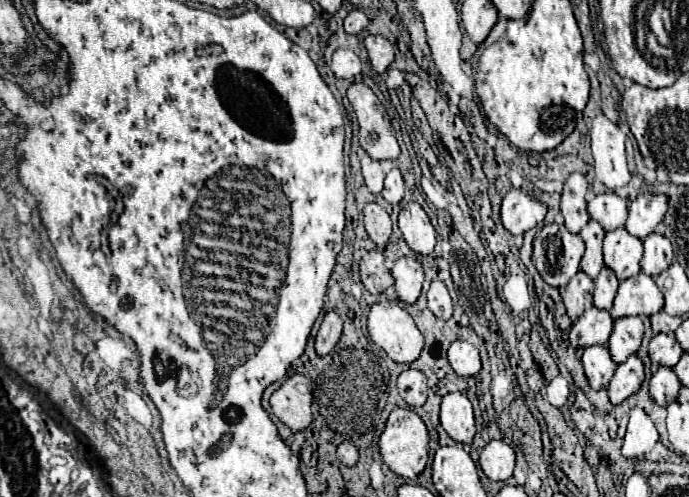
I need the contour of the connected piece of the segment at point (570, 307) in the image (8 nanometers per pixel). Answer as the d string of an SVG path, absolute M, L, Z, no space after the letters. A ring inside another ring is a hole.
M579 271L565 287L563 301L567 307L567 315L575 321L587 307L593 305L593 279L587 273Z

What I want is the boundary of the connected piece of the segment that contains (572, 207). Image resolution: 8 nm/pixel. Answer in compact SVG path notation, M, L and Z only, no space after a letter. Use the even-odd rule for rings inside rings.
M571 173L565 181L563 193L561 193L561 213L565 217L565 227L571 233L579 233L587 221L591 219L587 213L587 195L589 183L583 173Z

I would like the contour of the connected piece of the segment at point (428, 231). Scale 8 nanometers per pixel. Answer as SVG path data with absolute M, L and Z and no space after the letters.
M409 201L399 213L399 229L415 253L427 255L435 247L435 227L417 201Z

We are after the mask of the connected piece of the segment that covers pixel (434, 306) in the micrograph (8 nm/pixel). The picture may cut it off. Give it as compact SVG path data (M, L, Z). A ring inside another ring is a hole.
M433 281L427 291L427 305L439 319L449 319L453 315L453 305L443 281Z

